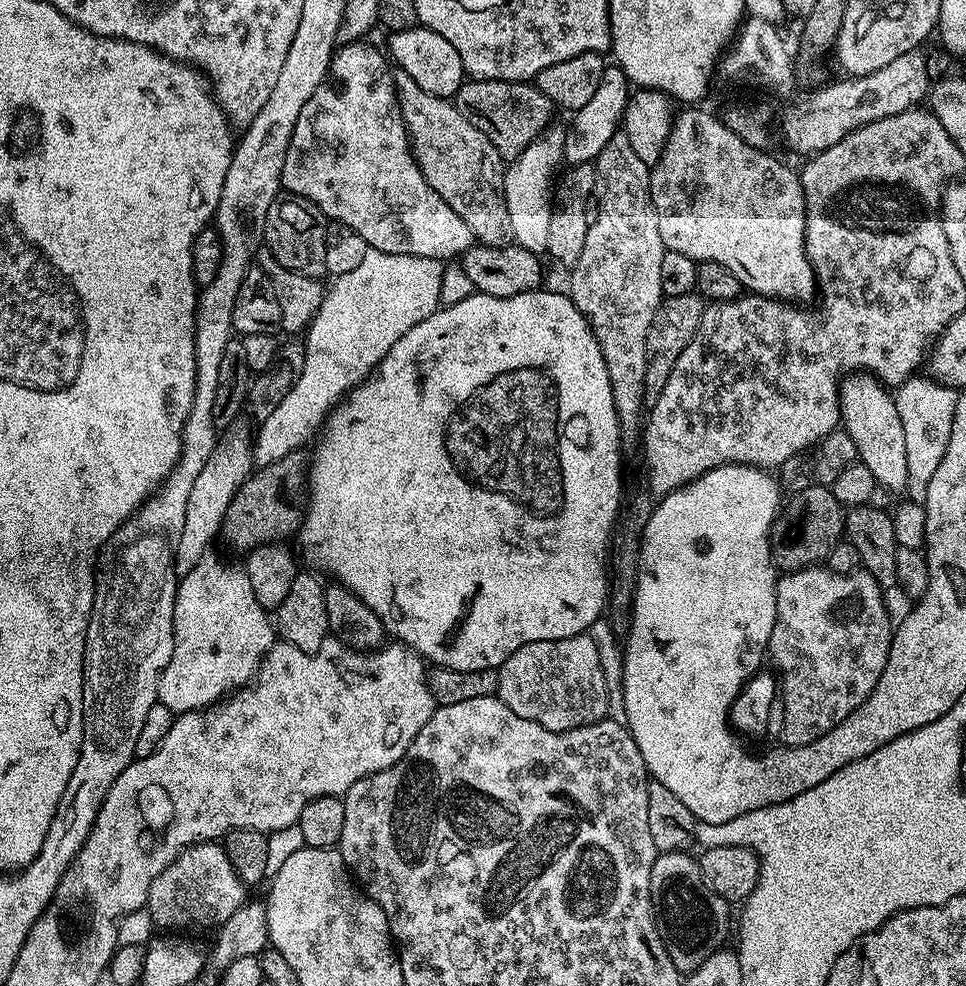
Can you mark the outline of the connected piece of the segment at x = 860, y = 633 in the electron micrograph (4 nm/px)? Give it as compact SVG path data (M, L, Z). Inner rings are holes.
M805 566L796 572L781 575L776 582L776 621L774 630L770 634L767 655L776 663L775 671L778 673L778 692L785 704L785 728L782 737L783 743L788 746L803 746L822 738L842 718L846 718L874 690L878 678L882 678L882 670L888 661L890 646L892 645L892 634L894 631L894 620L888 617L888 608L884 605L885 589L880 587L879 582L868 572L863 570L849 570L844 573L836 573L827 566Z

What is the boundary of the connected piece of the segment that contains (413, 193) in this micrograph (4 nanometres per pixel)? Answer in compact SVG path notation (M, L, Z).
M348 42L337 47L330 65L330 76L332 80L336 79L340 83L340 88L322 86L310 98L310 102L306 102L306 106L302 106L302 114L298 114L298 122L294 122L294 132L290 138L290 144L284 152L282 178L280 179L283 191L294 196L304 196L310 202L314 202L314 206L318 206L318 210L322 210L324 217L329 221L350 226L350 230L354 230L354 234L359 234L368 247L374 250L382 250L386 254L414 254L422 258L434 258L441 262L451 261L448 260L451 256L463 257L464 253L474 244L470 226L466 226L466 222L462 222L462 218L458 218L458 214L454 214L454 210L450 210L450 206L446 206L440 201L438 194L426 182L422 170L417 166L416 160L412 156L412 150L408 146L408 130L404 127L400 108L396 104L396 86L392 83L389 69L384 69L386 56L383 51L381 52L376 48L371 48L368 42Z

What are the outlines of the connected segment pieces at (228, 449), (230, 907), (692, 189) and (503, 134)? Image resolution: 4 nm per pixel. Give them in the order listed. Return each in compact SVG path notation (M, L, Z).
M243 422L231 424L219 433L216 449L206 458L206 466L198 478L194 478L194 486L190 486L190 498L186 501L186 522L182 525L182 534L175 548L174 570L177 577L184 577L198 564L202 554L209 551L210 542L220 533L226 510L234 498L234 494L242 486L242 482L254 471L252 463L252 445L254 432Z
M216 842L194 844L191 848L184 849L154 878L150 886L150 894L146 911L152 916L152 923L157 929L160 928L209 928L215 930L220 927L238 906L242 906L246 899L246 886L238 878L234 866L230 866L230 858L224 853L223 847Z
M688 106L675 113L672 121L672 129L668 135L666 146L662 150L662 158L651 165L648 181L650 182L650 194L652 195L652 205L658 218L658 234L662 238L665 249L669 252L686 254L691 260L709 260L718 262L734 274L734 278L740 280L741 285L749 293L758 296L770 296L785 302L804 302L817 295L818 285L816 273L812 270L812 264L808 261L808 256L804 252L804 231L806 230L806 218L804 217L804 191L800 185L800 178L797 169L791 168L788 164L783 164L780 160L775 160L771 156L771 151L750 146L738 134L731 132L724 125L723 119L719 115L711 116L708 112L703 112L700 106Z
M473 80L460 85L454 97L454 103L458 114L470 122L498 150L501 161L511 162L516 160L542 135L545 128L549 127L548 120L554 113L554 105L546 94L542 94L536 89L535 83L521 82L518 80Z

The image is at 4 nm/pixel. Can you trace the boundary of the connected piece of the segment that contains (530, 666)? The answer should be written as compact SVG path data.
M588 634L530 642L514 650L514 654L510 654L510 658L506 658L506 662L502 662L496 672L496 696L503 704L510 706L510 710L514 710L518 718L530 718L530 722L538 722L538 726L555 732L593 724L608 715L606 683L598 648Z

